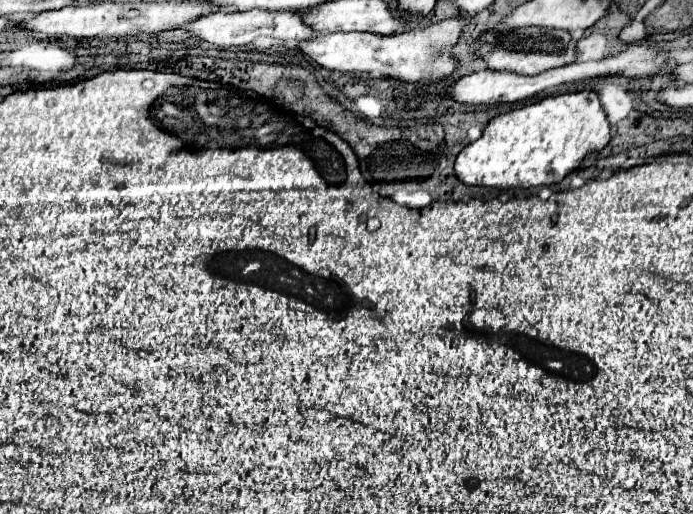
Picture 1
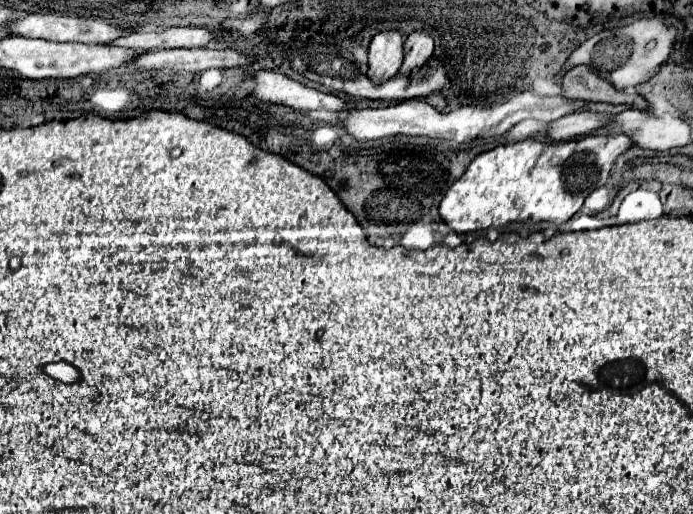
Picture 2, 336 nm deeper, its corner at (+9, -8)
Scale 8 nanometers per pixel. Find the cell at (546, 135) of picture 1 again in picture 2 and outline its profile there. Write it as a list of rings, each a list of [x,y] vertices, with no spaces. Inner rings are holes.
[[[588,135],[580,141],[546,145],[526,139],[480,153],[438,205],[442,221],[456,233],[486,231],[514,221],[566,223],[590,191],[604,185],[616,159],[634,143],[626,135]]]

